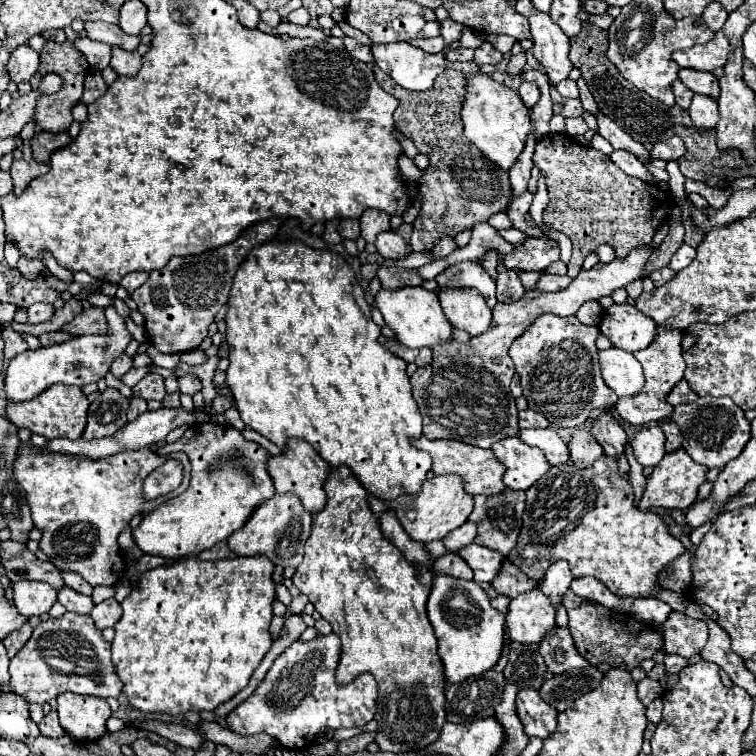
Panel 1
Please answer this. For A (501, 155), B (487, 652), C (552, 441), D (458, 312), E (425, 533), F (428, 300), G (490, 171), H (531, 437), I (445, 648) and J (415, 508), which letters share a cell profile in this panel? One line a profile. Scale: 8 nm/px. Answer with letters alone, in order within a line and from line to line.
A
B I
C H
D
E J
F
G

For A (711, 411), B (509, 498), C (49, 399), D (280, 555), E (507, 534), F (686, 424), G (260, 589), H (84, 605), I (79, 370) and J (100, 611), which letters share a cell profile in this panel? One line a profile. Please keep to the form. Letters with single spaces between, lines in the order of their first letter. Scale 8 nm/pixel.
A F
B E
C
D
G
H
I
J

